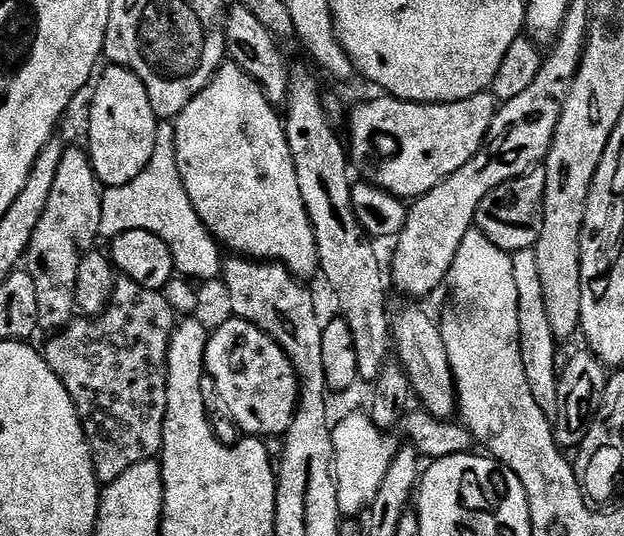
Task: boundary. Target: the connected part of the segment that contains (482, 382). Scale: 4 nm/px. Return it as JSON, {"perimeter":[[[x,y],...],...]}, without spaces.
{"perimeter":[[[471,230],[463,237],[459,253],[449,270],[447,288],[457,304],[439,319],[443,345],[447,349],[449,373],[457,386],[456,414],[464,424],[468,419],[541,419],[545,416],[527,385],[523,370],[523,353],[519,345],[519,289],[515,285],[515,269],[510,252],[499,249],[482,231]]]}

